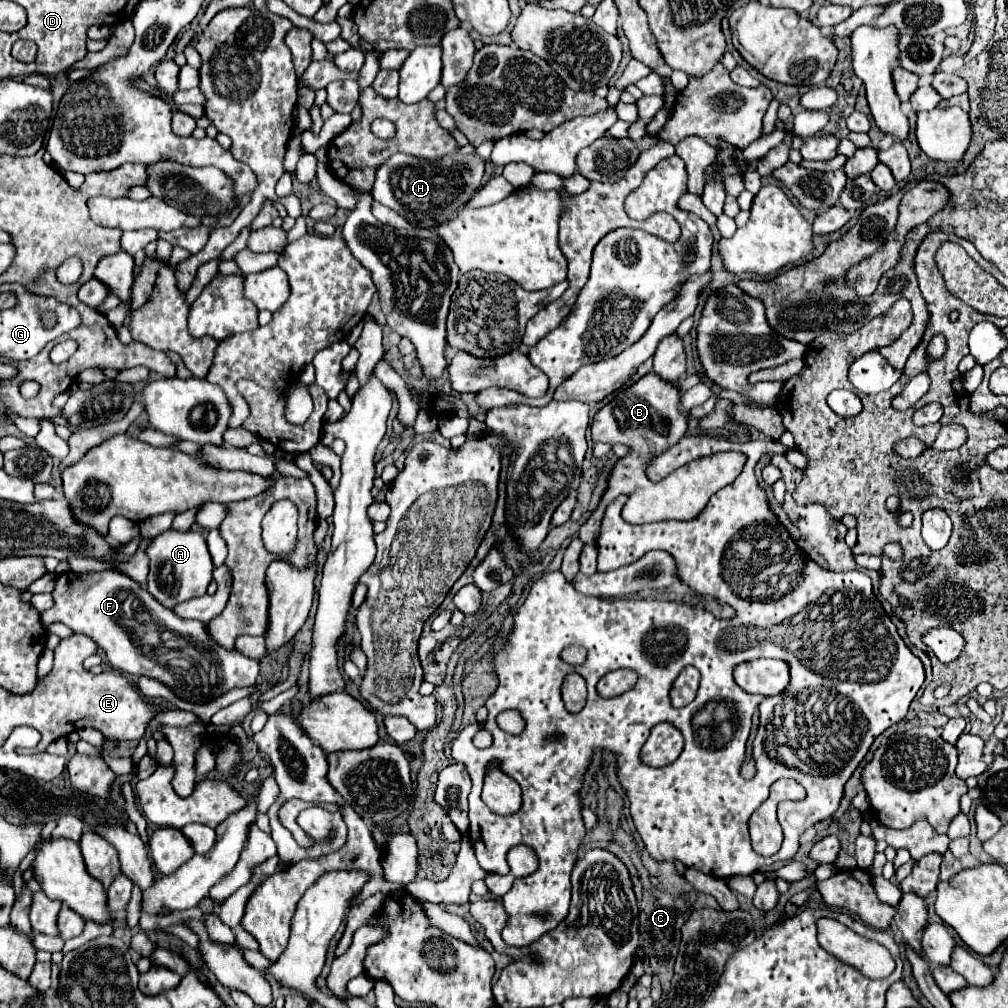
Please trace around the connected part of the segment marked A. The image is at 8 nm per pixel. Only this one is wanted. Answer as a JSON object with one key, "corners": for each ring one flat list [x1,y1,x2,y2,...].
{"corners":[[170,527,160,535,152,537,150,545,146,547,146,555,150,559,148,593,156,601,164,603,164,607,174,607,176,603,184,603,206,593,206,587,212,581,214,565,206,547,206,539,200,531,176,531]]}

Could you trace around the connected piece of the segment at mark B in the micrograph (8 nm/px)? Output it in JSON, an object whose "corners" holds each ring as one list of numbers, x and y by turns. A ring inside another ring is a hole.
{"corners":[[648,373,638,379,628,391,616,393,616,397,604,405,592,423,592,441,602,443,624,443,636,457,652,457,666,451,676,443,688,427,688,417,680,409,680,389,674,383,664,381,656,373]]}

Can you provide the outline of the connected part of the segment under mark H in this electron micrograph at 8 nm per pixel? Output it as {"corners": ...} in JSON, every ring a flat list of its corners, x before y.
{"corners":[[454,151,438,159,420,159,394,153,376,167,372,197,388,209,400,213,414,227,438,227,458,215,468,199,482,187,486,161,474,151]]}

